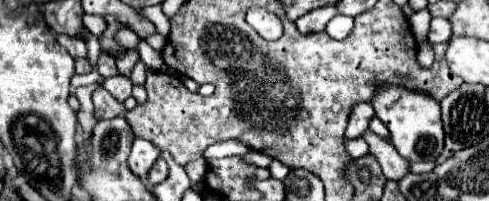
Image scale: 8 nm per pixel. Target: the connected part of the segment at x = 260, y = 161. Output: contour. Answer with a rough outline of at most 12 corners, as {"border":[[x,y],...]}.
{"border":[[248,152],[240,156],[248,164],[268,168],[270,156],[260,152]]}

